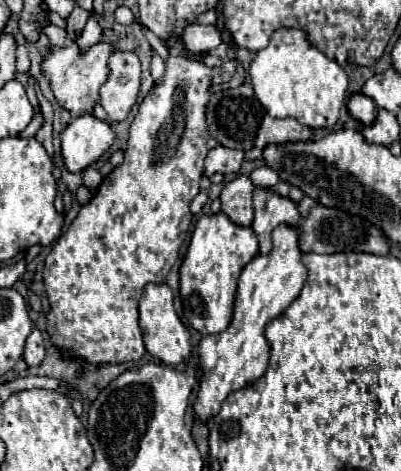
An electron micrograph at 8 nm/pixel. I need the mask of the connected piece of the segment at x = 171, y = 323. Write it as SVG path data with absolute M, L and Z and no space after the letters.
M148 284L142 292L138 312L140 312L140 330L142 330L144 346L154 358L162 360L168 366L176 366L190 356L190 348L192 348L190 346L190 332L180 322L178 314L174 312L172 290L166 284Z

